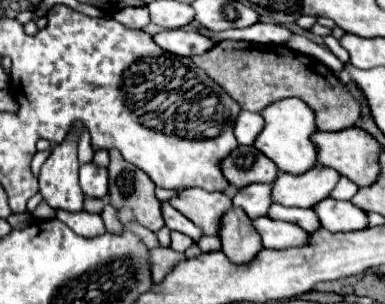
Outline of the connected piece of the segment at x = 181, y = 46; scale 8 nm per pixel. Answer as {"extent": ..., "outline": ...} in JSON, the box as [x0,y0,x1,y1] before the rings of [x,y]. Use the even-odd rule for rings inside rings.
{"extent":[154,29,214,57],"outline":[[[182,29],[162,31],[154,37],[154,41],[164,51],[168,51],[172,55],[180,55],[180,57],[194,57],[194,55],[206,53],[214,45],[208,37],[202,37],[198,33],[186,33]]]}

